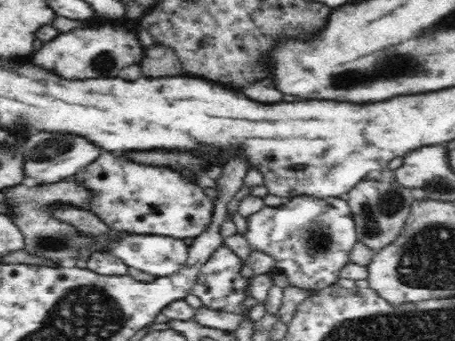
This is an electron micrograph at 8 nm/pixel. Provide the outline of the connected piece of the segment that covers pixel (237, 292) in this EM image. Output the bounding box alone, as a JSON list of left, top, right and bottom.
[190,244,250,314]

